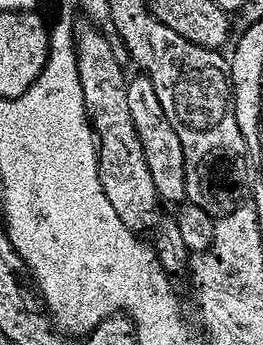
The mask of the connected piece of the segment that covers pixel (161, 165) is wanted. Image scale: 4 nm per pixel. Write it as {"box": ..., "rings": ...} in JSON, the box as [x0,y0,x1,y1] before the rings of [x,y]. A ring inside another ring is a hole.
{"box":[127,74,185,203],"rings":[[[138,74],[129,79],[127,86],[127,104],[131,119],[134,120],[135,131],[138,132],[139,142],[142,144],[143,154],[146,156],[147,167],[154,179],[157,195],[164,199],[181,203],[185,197],[185,156],[182,153],[182,144],[178,139],[169,117],[162,109],[161,100],[154,90],[154,84],[147,75]],[[140,82],[148,86],[148,90],[140,90]]]}

